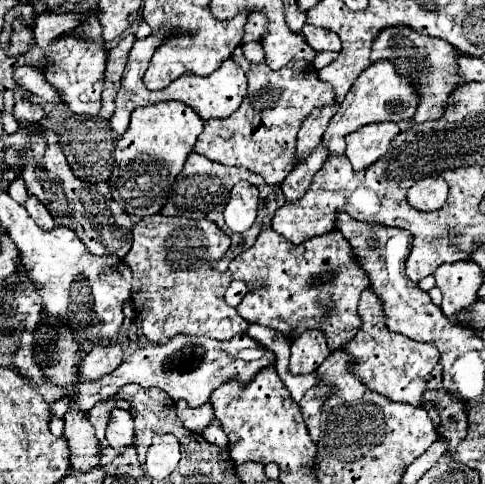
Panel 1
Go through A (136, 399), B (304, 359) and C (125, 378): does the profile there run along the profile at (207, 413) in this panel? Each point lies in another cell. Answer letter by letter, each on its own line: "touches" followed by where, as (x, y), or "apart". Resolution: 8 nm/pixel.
A: touches (178, 417)
B: apart
C: touches (189, 404)

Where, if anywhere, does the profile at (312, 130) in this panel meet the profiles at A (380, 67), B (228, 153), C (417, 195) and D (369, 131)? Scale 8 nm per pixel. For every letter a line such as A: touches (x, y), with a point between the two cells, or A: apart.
A: touches (329, 122)
B: touches (302, 123)
C: apart
D: apart

